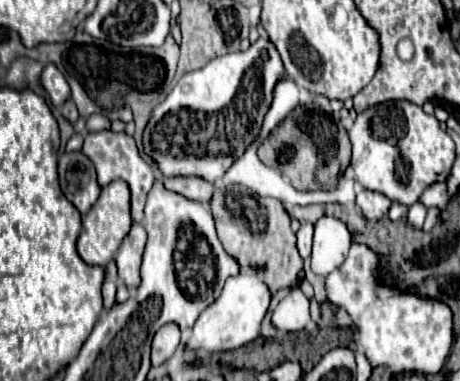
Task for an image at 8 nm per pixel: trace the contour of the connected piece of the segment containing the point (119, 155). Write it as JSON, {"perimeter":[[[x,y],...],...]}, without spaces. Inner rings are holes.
{"perimeter":[[[98,131],[98,133],[88,133],[84,137],[84,147],[82,153],[88,155],[96,167],[98,173],[98,183],[104,187],[112,179],[124,179],[130,185],[132,191],[132,219],[142,221],[144,219],[144,205],[146,205],[146,195],[152,189],[154,183],[154,171],[152,167],[140,157],[138,147],[134,137],[126,133],[112,133],[112,131]]]}

